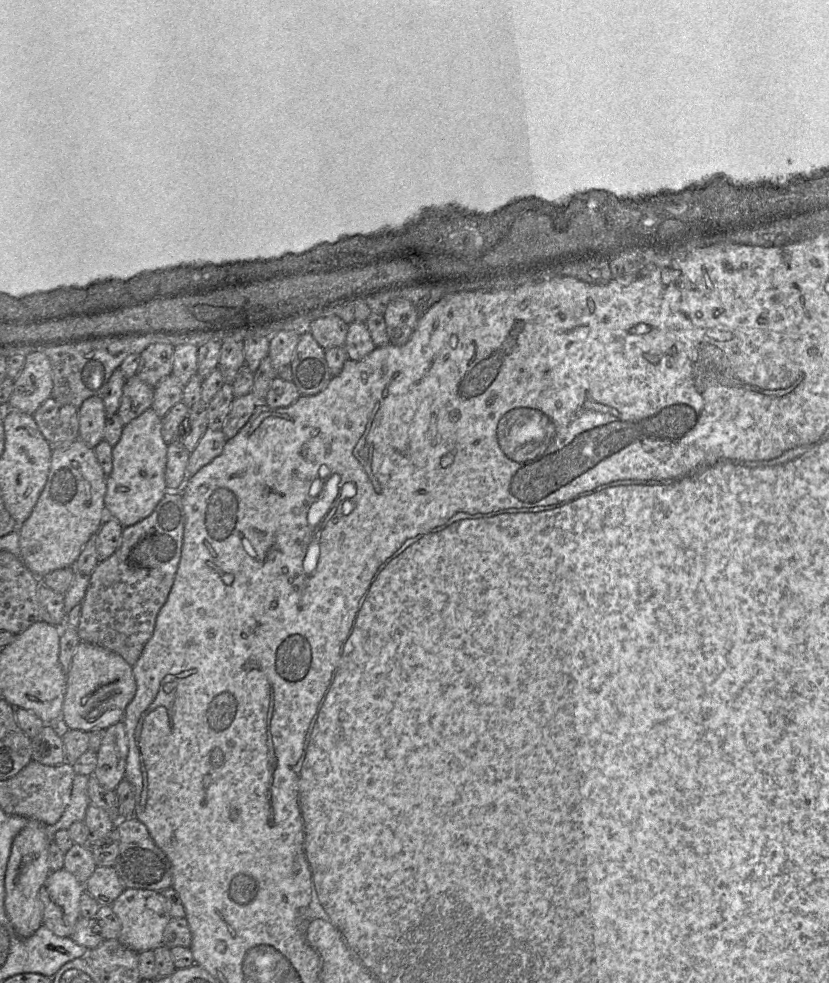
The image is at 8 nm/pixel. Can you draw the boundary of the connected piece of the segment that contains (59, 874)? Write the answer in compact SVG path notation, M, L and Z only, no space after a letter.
M64 868L51 872L40 888L42 921L59 937L70 937L80 918L80 898L85 885Z

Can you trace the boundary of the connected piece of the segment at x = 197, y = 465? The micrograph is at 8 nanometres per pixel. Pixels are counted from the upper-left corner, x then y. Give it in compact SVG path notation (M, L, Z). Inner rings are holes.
M208 428L190 454L187 464L187 478L196 474L203 466L219 456L227 440L222 429L213 430Z

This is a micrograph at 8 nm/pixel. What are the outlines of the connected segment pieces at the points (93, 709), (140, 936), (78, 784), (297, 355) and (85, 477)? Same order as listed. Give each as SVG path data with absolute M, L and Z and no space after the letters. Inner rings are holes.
M81 641L67 673L61 717L72 730L89 732L107 729L122 721L125 709L135 693L133 667L123 657L102 646Z
M126 888L111 904L113 912L121 923L118 940L128 948L143 952L163 945L163 932L171 919L169 902L161 891Z
M76 774L73 780L72 792L69 805L61 818L54 825L46 825L45 830L49 841L54 840L55 833L61 829L69 829L71 824L83 821L88 806L91 804L88 795L89 777Z
M303 333L290 364L293 380L301 396L316 395L332 379L325 359L325 350L311 333Z
M79 438L65 447L52 449L44 489L30 515L20 527L20 558L38 578L54 570L74 567L83 547L98 533L107 514L104 498L107 476L94 449Z

